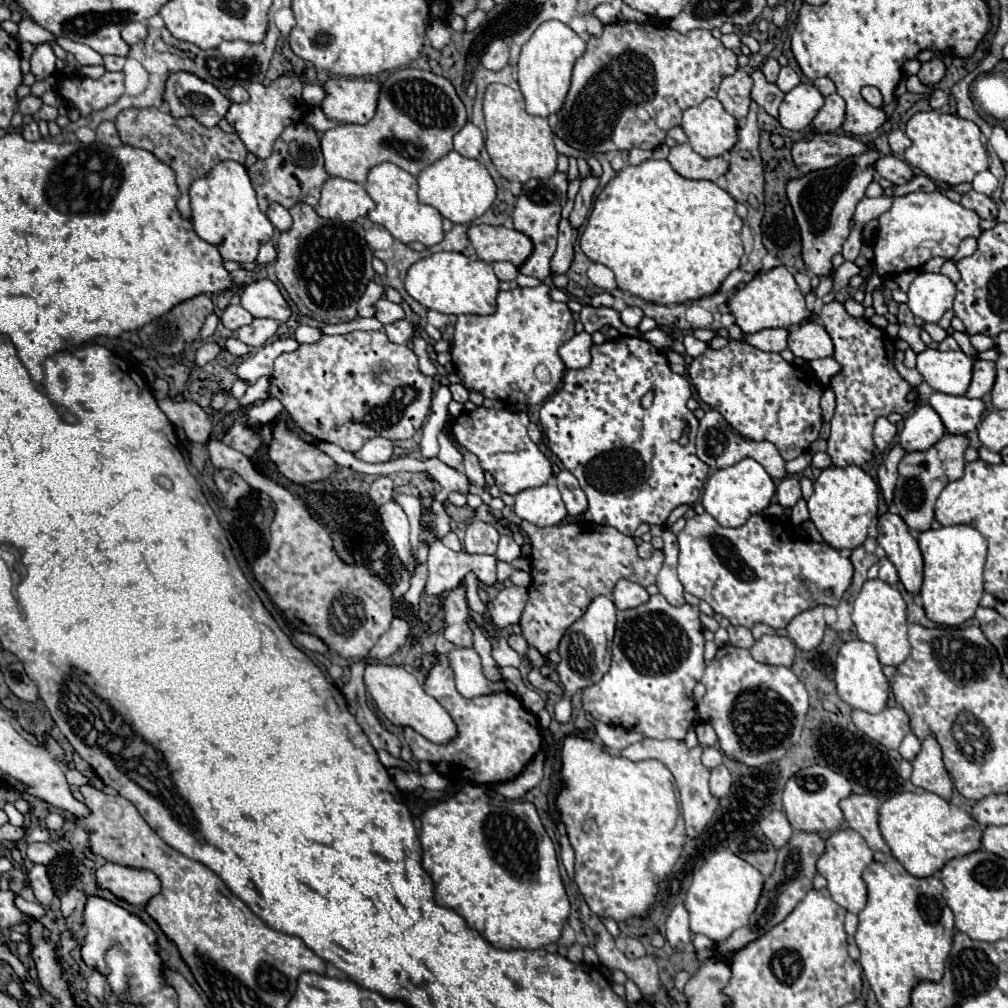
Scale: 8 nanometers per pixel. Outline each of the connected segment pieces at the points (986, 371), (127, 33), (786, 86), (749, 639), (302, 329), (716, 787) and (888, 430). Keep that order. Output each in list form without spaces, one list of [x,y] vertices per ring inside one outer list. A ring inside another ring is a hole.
[[[975,361],[973,363],[973,381],[965,397],[983,397],[991,391],[995,383],[995,365],[993,361]]]
[[[127,23],[121,31],[121,37],[125,43],[135,45],[137,41],[143,41],[147,37],[147,25],[145,23]]]
[[[781,67],[781,71],[779,71],[779,77],[777,77],[777,87],[783,91],[783,93],[787,93],[787,91],[791,91],[793,87],[797,87],[801,81],[799,81],[799,75],[791,69],[791,67]]]
[[[729,625],[729,627],[727,627],[727,633],[729,633],[729,639],[731,639],[731,643],[733,643],[735,647],[749,649],[749,647],[755,643],[755,639],[753,639],[753,635],[751,635],[751,629],[745,629],[743,625],[739,625],[739,627]]]
[[[299,325],[295,329],[295,339],[299,343],[317,343],[321,337],[321,331],[317,327],[309,327],[309,325]]]
[[[719,765],[719,767],[711,769],[709,789],[711,789],[713,797],[717,797],[717,799],[721,799],[721,797],[725,797],[729,793],[729,789],[731,789],[731,775],[729,775],[725,765]]]
[[[879,417],[879,419],[877,419],[877,423],[875,423],[875,429],[873,429],[875,447],[877,447],[877,449],[881,449],[881,451],[889,449],[889,445],[891,445],[891,443],[893,443],[893,439],[895,439],[895,433],[897,433],[895,425],[891,425],[885,417]]]

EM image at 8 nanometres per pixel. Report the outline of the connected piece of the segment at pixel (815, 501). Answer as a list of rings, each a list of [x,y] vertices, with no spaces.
[[[857,465],[847,467],[827,467],[815,479],[815,491],[809,497],[811,521],[823,535],[825,543],[833,549],[855,549],[867,539],[867,529],[877,517],[879,487],[877,483]]]

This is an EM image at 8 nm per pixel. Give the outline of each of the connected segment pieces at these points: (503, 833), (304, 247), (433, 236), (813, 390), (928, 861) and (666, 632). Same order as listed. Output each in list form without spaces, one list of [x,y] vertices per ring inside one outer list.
[[[467,783],[455,797],[443,801],[443,803],[437,803],[431,809],[427,809],[421,817],[421,823],[421,835],[419,835],[421,847],[423,847],[421,867],[429,869],[431,877],[435,881],[435,901],[437,901],[437,905],[443,905],[443,907],[449,907],[449,909],[457,911],[467,921],[467,925],[471,929],[479,931],[481,937],[487,939],[497,949],[541,949],[545,945],[549,945],[549,943],[555,943],[561,937],[561,927],[563,927],[563,923],[569,917],[569,899],[565,895],[565,887],[563,887],[563,881],[559,877],[559,865],[557,865],[557,855],[555,855],[553,841],[545,833],[533,803],[527,803],[527,801],[507,801],[507,799],[499,801],[499,799],[489,797],[485,793],[485,787]]]
[[[297,203],[291,207],[293,227],[285,233],[281,233],[277,243],[277,261],[275,261],[275,273],[279,283],[285,287],[293,303],[303,315],[309,315],[311,319],[323,321],[323,323],[345,323],[353,321],[357,317],[357,301],[363,295],[367,283],[375,277],[375,271],[371,267],[373,253],[365,241],[365,229],[357,221],[331,221],[321,219],[311,205]]]
[[[379,163],[373,169],[369,169],[365,189],[375,201],[375,209],[369,211],[369,219],[381,227],[385,227],[397,241],[401,243],[413,243],[419,241],[427,247],[441,243],[443,239],[443,227],[441,227],[441,213],[429,205],[421,205],[417,201],[417,179],[403,171],[401,167],[393,163]]]
[[[731,339],[731,343],[723,349],[715,351],[707,347],[703,355],[695,357],[689,365],[689,377],[701,401],[705,401],[711,409],[717,409],[725,417],[725,421],[733,425],[735,431],[739,431],[743,437],[753,441],[771,441],[779,449],[785,461],[799,457],[801,453],[809,449],[809,445],[815,439],[819,439],[819,431],[823,423],[819,399],[821,399],[823,387],[815,379],[815,375],[803,371],[801,367],[795,367],[793,363],[787,363],[779,353],[765,353],[743,341]]]
[[[899,793],[879,809],[879,829],[893,857],[913,877],[929,877],[953,857],[981,849],[981,827],[973,817],[935,793]]]
[[[659,593],[649,597],[647,603],[617,611],[617,629],[613,641],[613,663],[609,673],[595,685],[587,687],[583,695],[583,709],[589,711],[597,721],[619,725],[623,729],[631,729],[651,739],[685,739],[687,729],[695,723],[695,703],[693,703],[693,687],[701,681],[705,663],[703,663],[703,625],[699,619],[699,607],[683,603],[673,607]]]

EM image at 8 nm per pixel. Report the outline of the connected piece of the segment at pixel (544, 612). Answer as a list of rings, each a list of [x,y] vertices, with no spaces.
[[[529,521],[519,525],[531,541],[531,585],[529,601],[521,615],[523,637],[543,655],[555,651],[565,629],[575,623],[597,595],[611,595],[619,577],[635,581],[643,587],[655,583],[663,565],[663,553],[655,551],[649,559],[637,555],[633,537],[619,533],[607,525],[587,521],[563,523],[553,527],[537,527]]]

